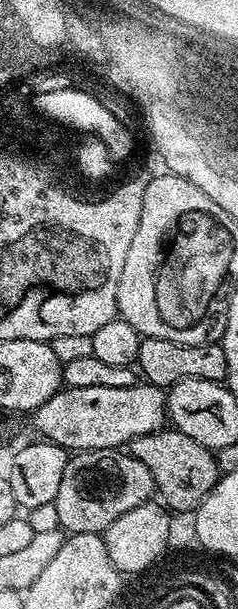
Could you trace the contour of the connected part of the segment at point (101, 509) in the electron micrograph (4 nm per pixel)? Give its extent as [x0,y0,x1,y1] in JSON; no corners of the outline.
[53,448,155,534]

